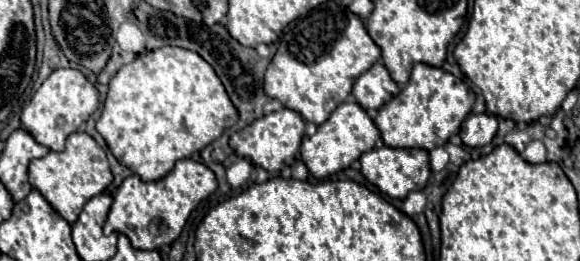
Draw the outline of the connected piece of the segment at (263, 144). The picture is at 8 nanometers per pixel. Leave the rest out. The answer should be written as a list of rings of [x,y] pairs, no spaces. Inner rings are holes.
[[[283,107],[275,113],[263,115],[255,123],[233,133],[229,143],[239,157],[249,157],[253,161],[253,165],[259,165],[259,167],[267,169],[269,173],[279,173],[285,165],[291,165],[295,161],[295,155],[299,153],[299,145],[301,145],[303,135],[305,135],[303,117],[297,111]]]

